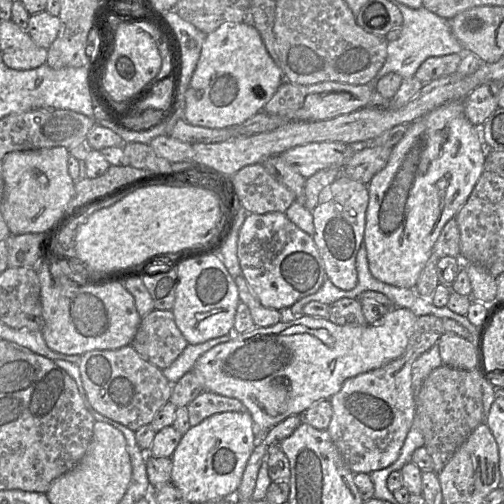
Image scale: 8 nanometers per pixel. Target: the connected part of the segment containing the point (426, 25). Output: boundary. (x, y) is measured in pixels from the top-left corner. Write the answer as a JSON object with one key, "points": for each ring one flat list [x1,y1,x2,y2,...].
{"points":[[394,2,391,3,400,10,403,16,401,35,397,40,388,42,386,60,374,82,391,72,399,74,403,79,411,78,415,76,419,66,430,57,465,52,461,43,452,33,449,20,429,11,424,6,413,9,402,3,399,6]]}

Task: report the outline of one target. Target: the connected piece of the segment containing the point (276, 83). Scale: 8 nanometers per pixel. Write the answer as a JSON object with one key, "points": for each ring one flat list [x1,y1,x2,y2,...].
{"points":[[224,23,204,41,185,93,185,120,212,129,239,125,262,111,284,81,282,68,274,62,254,26]]}

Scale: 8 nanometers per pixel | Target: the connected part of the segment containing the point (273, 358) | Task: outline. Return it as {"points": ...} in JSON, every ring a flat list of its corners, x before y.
{"points":[[391,308,383,320,378,324,367,324,365,326,339,326,326,318,301,315,290,322,279,322,269,327,257,327,243,334,238,334,235,331,233,335,237,335,237,337,232,338,228,342,216,345,205,352,197,359,192,369,197,376,199,383,203,386,203,391,235,398,243,403,248,412,251,414,253,422,255,423,255,438,257,444,257,441,261,441,272,427,282,422,284,419,292,415,303,415,308,408,318,401,329,400,341,389,343,383,347,379,374,369,381,368,389,362,399,358,406,350,417,318,418,317,408,309]]}

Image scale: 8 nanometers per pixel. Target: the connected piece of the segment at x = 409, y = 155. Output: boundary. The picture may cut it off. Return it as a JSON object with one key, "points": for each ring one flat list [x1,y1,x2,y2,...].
{"points":[[463,100,447,102,408,125,403,138,392,148,387,165,379,171,367,185,369,203,366,212,366,225,363,242,367,250,369,270,374,278,396,287,415,288,425,265,433,254,433,247,442,229,448,221,455,218,459,210,465,205,475,185,485,171,486,157,487,152,482,137,482,127,473,125,466,117]]}

